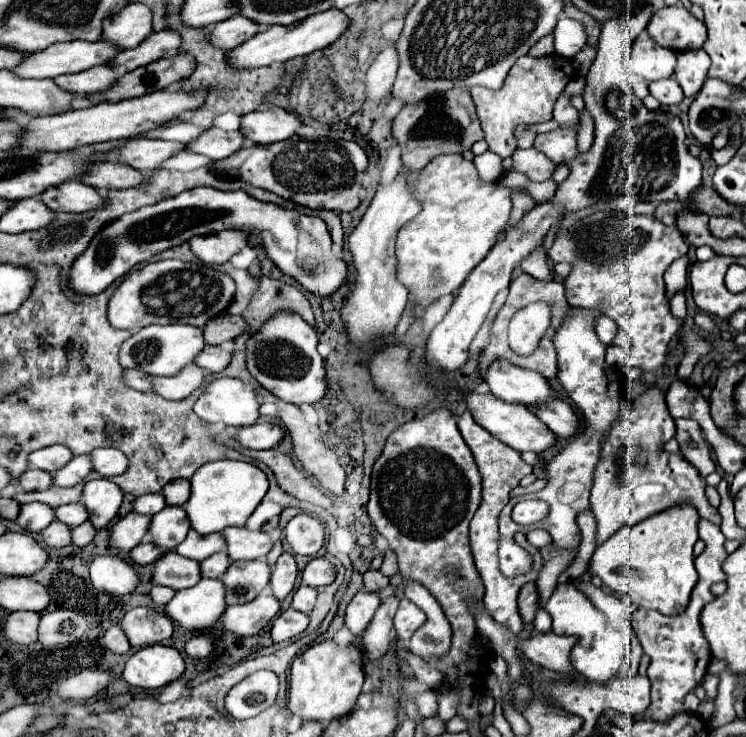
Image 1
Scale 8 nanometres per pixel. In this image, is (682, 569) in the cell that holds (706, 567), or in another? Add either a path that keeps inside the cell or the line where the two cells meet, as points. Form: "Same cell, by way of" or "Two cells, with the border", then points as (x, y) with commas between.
Two cells, with the border (639, 607), (656, 610), (664, 615), (682, 614), (688, 606), (691, 592), (698, 580), (698, 574), (694, 565), (696, 555)

